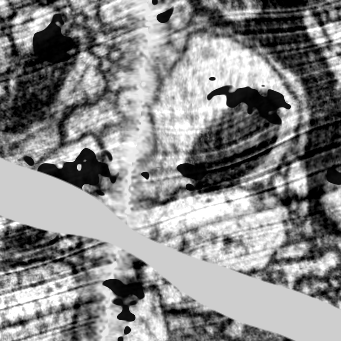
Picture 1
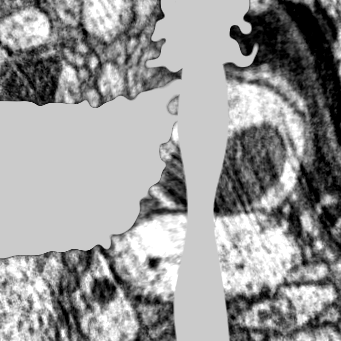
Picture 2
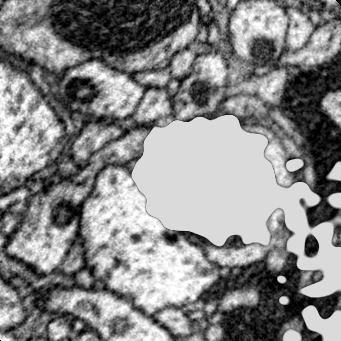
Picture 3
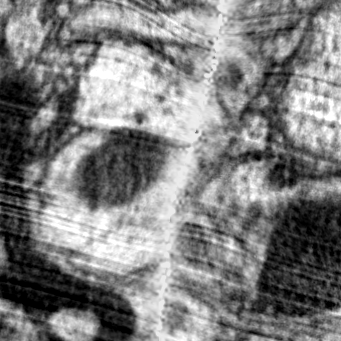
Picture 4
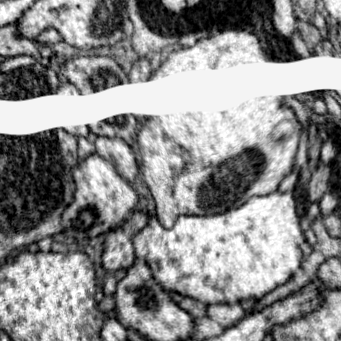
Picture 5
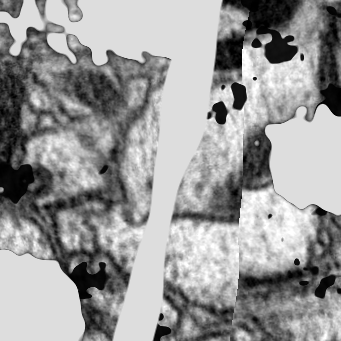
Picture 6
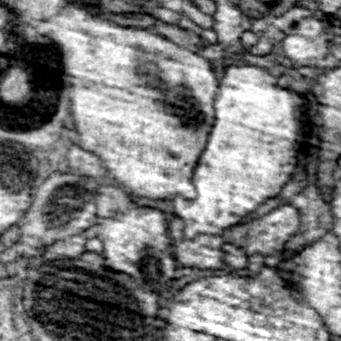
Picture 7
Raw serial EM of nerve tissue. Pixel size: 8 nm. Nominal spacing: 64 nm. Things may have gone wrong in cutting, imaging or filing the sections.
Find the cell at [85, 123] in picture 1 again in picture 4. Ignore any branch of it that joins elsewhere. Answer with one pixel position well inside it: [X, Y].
[234, 222]

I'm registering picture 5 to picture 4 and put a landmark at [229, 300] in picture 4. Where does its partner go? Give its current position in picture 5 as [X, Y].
[67, 59]

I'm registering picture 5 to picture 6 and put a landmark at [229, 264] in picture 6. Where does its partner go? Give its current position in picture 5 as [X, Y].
[228, 253]

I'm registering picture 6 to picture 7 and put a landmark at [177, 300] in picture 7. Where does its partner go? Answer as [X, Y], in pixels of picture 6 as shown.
[15, 214]

